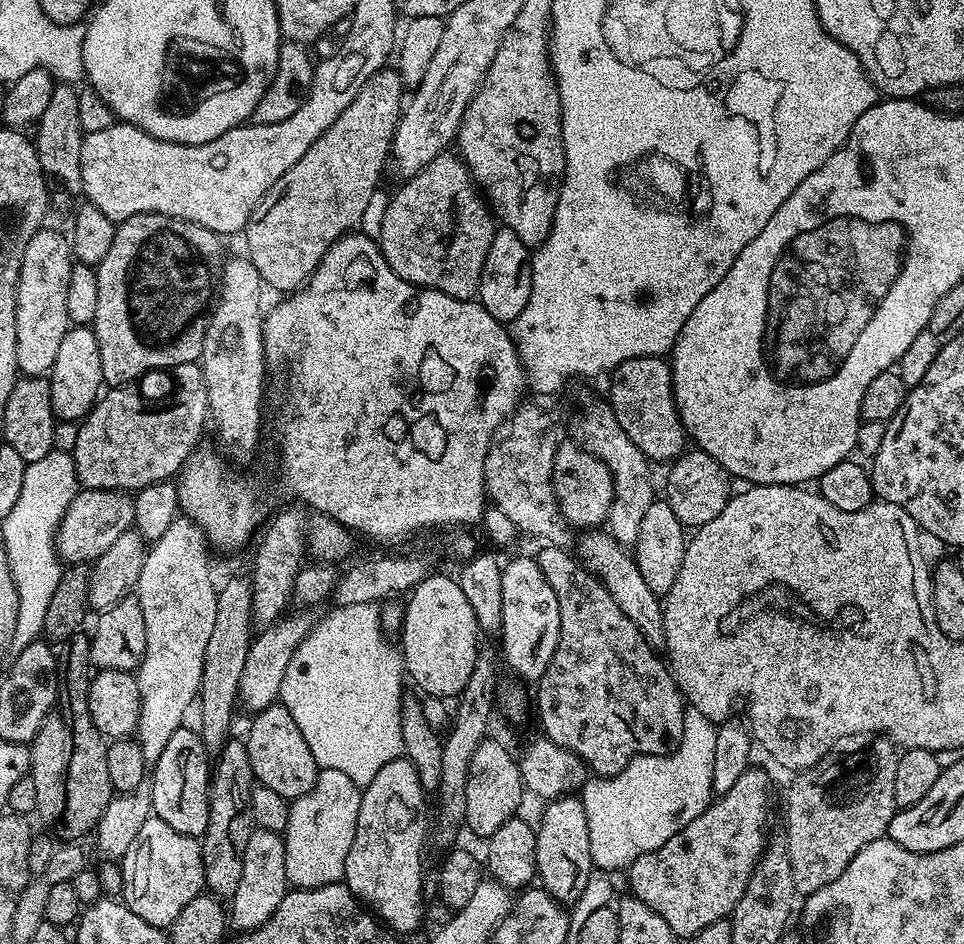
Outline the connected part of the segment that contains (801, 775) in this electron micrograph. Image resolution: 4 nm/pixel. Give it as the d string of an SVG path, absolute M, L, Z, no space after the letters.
M876 738L865 752L852 752L841 760L825 758L820 763L795 773L788 788L788 805L784 808L784 816L788 819L788 857L790 871L794 874L794 886L801 897L806 898L822 886L830 886L850 862L870 842L885 839L892 815L898 811L894 802L894 777L898 775L898 758L900 752L897 745L887 738Z

